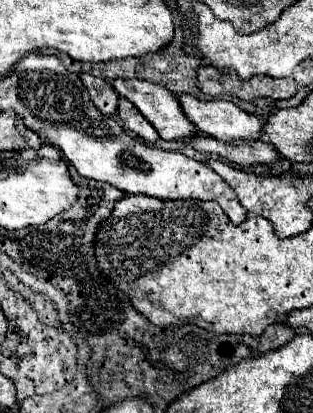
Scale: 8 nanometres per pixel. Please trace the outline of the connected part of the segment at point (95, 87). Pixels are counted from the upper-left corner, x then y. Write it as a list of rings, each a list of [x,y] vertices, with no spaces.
[[[80,73],[80,79],[82,79],[84,87],[88,89],[90,99],[92,99],[92,103],[96,105],[98,111],[102,111],[104,115],[116,113],[118,95],[116,95],[116,91],[112,89],[110,83],[106,83],[106,81],[90,75],[90,73]]]

